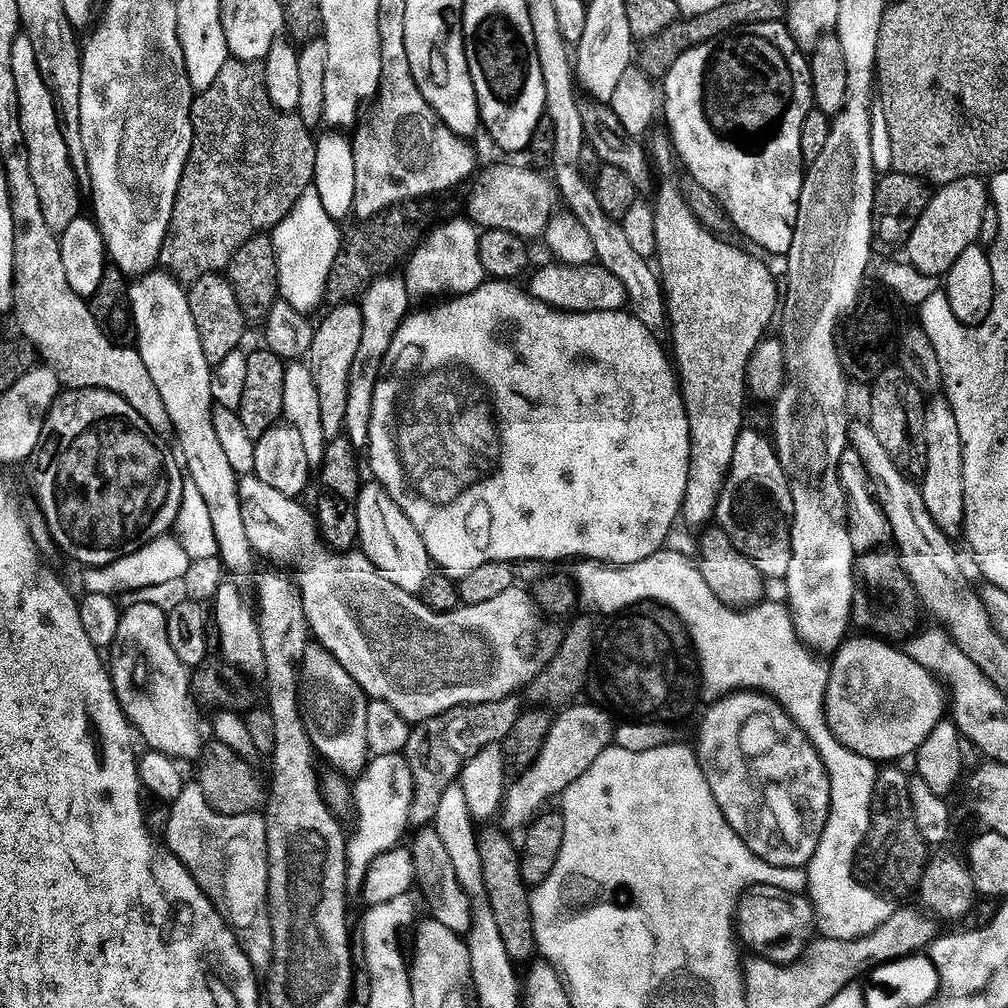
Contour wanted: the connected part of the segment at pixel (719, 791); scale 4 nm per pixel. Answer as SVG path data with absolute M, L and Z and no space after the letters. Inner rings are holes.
M743 690L715 703L716 711L708 717L703 743L695 754L726 822L765 863L776 868L804 868L812 863L830 814L830 778L818 750L771 696ZM760 824L769 824L772 832L760 836Z

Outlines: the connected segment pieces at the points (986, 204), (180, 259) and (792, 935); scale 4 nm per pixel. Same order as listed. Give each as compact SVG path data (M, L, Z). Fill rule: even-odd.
M966 178L958 182L943 185L933 195L926 214L918 218L914 234L910 234L906 245L907 263L918 269L922 275L937 278L947 277L948 271L968 248L977 243L980 231L984 228L984 219L990 216L990 188L983 179Z
M235 58L229 59L222 74L218 76L218 82L214 82L214 86L210 86L210 90L199 93L192 101L192 125L194 126L192 153L188 159L182 182L178 186L178 198L174 202L174 214L168 227L168 237L160 251L159 263L159 267L168 275L175 276L177 280L188 286L195 284L203 276L223 273L232 263L234 254L238 254L238 250L243 244L250 242L250 238L271 233L276 229L294 210L296 203L303 198L304 192L313 187L316 178L316 145L318 140L317 137L312 137L313 129L309 125L303 124L298 118L285 118L277 112L270 102L268 87L264 85L263 79L257 73L255 76L252 71L253 69L249 65Z
M761 893L748 894L741 899L740 907L736 909L737 937L742 941L743 947L747 951L749 948L750 951L754 952L752 954L766 954L766 958L772 963L790 966L806 954L815 937L818 924L815 907L802 894ZM760 924L764 924L765 930L768 931L764 940L760 940ZM783 942L790 944L783 944Z

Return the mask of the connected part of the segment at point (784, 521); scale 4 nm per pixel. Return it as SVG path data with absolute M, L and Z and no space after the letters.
M751 430L740 433L714 520L769 581L783 581L787 577L792 557L791 488L780 468L773 441L767 435Z

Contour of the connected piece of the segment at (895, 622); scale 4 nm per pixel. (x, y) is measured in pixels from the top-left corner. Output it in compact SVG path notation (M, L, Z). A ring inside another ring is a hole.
M873 550L857 555L854 571L862 596L868 599L874 611L880 612L877 616L864 616L861 620L859 617L858 624L868 631L865 633L884 642L907 641L915 636L921 627L922 605L918 590L914 590L914 582L910 582L910 574L906 574L906 570L900 566L897 553L892 550Z

